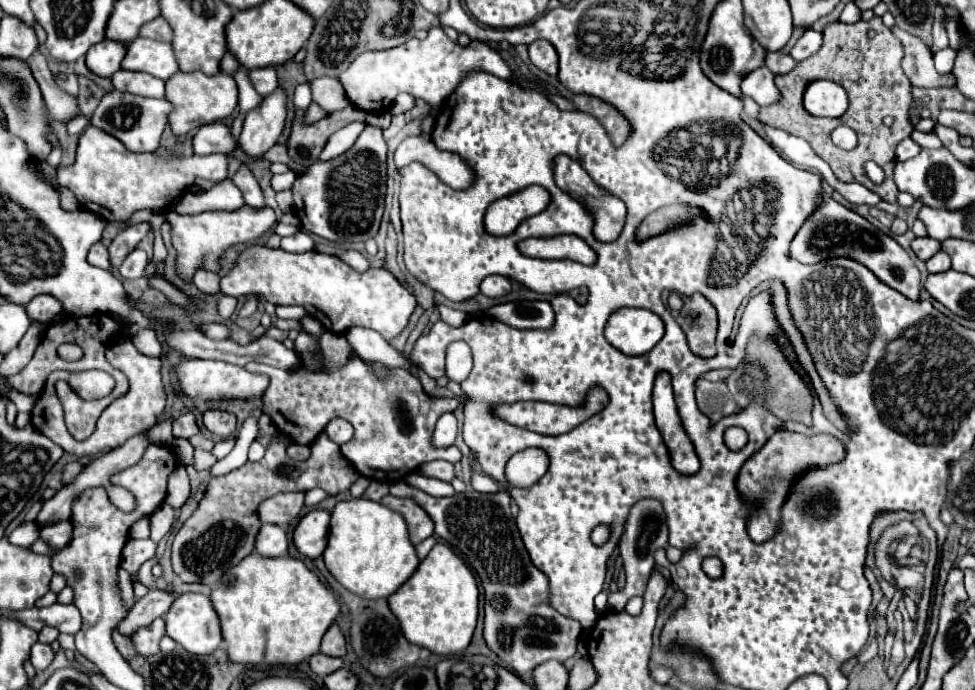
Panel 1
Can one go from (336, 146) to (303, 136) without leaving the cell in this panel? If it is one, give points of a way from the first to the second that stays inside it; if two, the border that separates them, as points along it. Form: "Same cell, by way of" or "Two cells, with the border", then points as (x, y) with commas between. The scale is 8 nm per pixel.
Two cells, with the border (319, 160), (322, 149), (324, 149), (328, 139), (336, 131), (353, 122), (365, 122)

